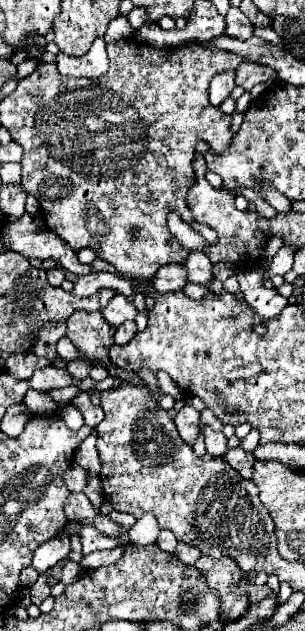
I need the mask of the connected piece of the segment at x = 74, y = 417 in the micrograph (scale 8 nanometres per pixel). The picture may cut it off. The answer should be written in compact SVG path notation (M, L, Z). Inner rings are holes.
M66 405L66 407L60 407L60 409L58 409L58 415L62 417L70 429L78 430L84 425L82 413L78 408L72 407L72 405Z

